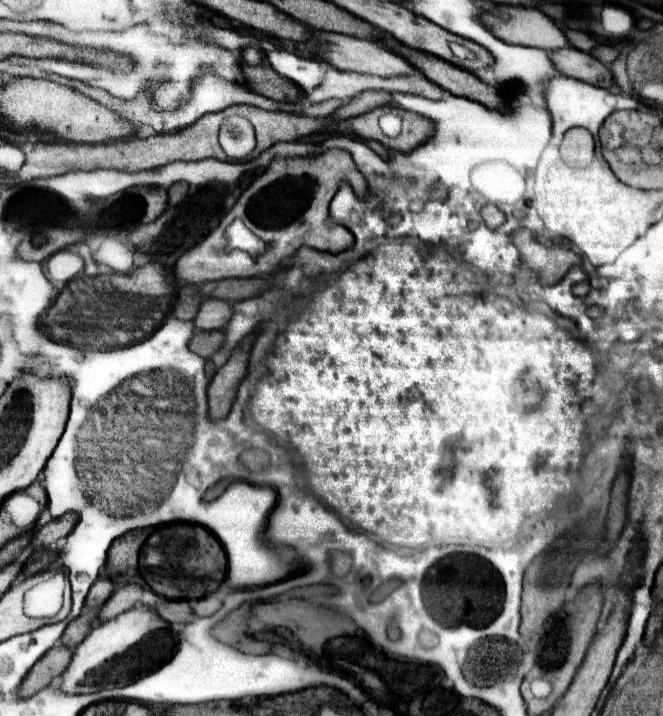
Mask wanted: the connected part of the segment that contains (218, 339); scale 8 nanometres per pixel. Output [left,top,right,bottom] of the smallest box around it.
[190,331,224,359]

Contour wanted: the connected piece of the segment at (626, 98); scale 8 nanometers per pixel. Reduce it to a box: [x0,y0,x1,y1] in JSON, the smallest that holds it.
[546,75,644,140]

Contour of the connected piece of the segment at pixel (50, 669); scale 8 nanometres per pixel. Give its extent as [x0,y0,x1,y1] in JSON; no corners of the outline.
[18,647,72,697]

